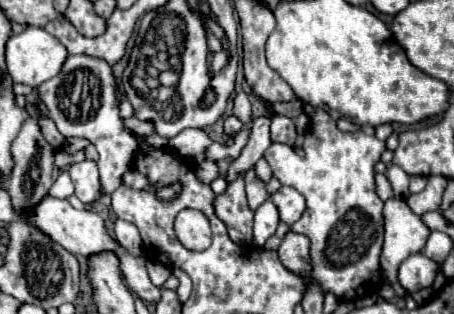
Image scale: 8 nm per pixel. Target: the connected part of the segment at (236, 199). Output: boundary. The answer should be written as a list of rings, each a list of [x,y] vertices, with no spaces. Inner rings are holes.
[[[242,176],[228,182],[226,192],[216,196],[214,214],[226,224],[228,234],[236,244],[250,244],[252,242],[254,212],[248,206]]]

